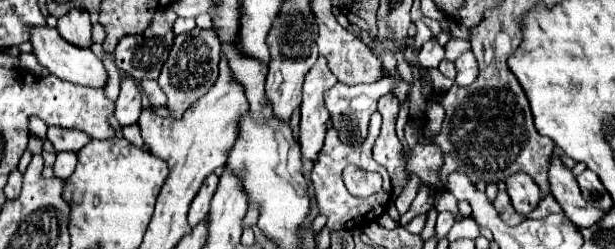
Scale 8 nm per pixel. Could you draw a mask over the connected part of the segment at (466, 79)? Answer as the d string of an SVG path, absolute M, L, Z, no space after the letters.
M463 53L463 55L455 61L455 67L457 67L455 85L459 85L459 87L471 85L471 83L477 79L477 75L479 75L477 59L475 59L473 53Z

